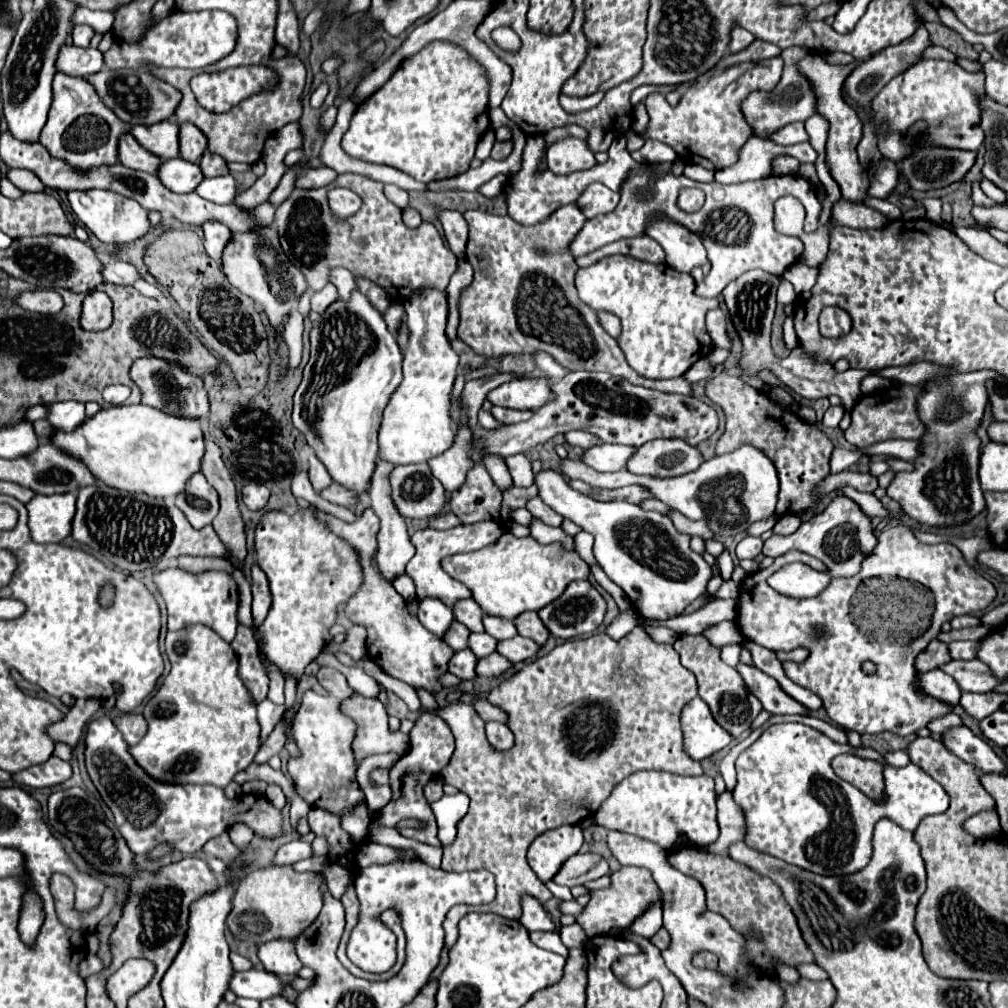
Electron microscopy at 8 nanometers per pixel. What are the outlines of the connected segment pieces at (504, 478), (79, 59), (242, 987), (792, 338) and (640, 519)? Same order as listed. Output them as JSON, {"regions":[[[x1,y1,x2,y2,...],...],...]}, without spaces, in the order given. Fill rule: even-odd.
{"regions":[[[486,454,482,458,482,464,486,466,488,474,492,476,494,484,504,490,504,488,510,488,512,486,512,478,510,478,510,472,508,472,508,466,504,462,502,456,496,456,496,454]],[[68,44,60,50,60,60,56,64,58,70,80,78,88,78,100,72,102,66,104,66,104,60,98,48,78,48]],[[248,970,248,972,236,972,232,978,232,988,238,996,254,998,254,1000,266,1000,272,996,282,996,286,984,280,980,280,976,270,974,266,970]],[[792,316,786,317,783,324,783,337,786,347,791,351,798,343,794,330,794,320]],[[544,470,534,476,534,484,538,488,538,496,558,514,564,518,570,518,576,522,580,528,590,532,594,536,594,548,596,554,594,558,602,566,602,570,608,574,612,582,616,582,626,596,632,600,634,608,648,620,670,620,680,616,686,606,690,606,698,596,706,592,706,584,712,578,712,568,710,564,690,548,690,536,688,534,678,534,674,528,672,520,666,518,660,512,646,512,636,504,630,502,598,502,588,498,586,494,580,494,574,490,568,480,556,472,556,470]]]}

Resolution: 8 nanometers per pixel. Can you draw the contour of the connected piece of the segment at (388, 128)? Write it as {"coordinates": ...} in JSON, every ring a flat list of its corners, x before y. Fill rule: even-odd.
{"coordinates":[[428,44,418,56,406,58,392,78,364,100,342,136,342,150,358,160,394,166,418,182,432,182,458,176,470,168,476,144,490,126,488,120,488,80,480,64,468,60,468,54,454,44]]}

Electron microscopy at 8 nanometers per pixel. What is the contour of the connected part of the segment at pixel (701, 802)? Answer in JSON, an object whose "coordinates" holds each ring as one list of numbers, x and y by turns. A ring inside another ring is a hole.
{"coordinates":[[634,772,628,776,624,782,620,782,610,798,600,806,600,810,592,816,600,826,606,830,620,830,628,834,636,834,640,838,646,838,650,842,656,842,664,850,670,848,676,842,676,836,682,832,690,842,697,846,707,846,716,842,718,838,718,822,716,822,716,790,714,790,714,780,706,774,702,776,678,776,678,774,668,774,668,772]]}

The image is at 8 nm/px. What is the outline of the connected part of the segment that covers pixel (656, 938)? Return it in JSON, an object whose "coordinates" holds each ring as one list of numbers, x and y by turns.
{"coordinates":[[662,927,652,938,650,938,650,942,652,942,652,944,661,951,669,946,670,941,670,935,664,927]]}

